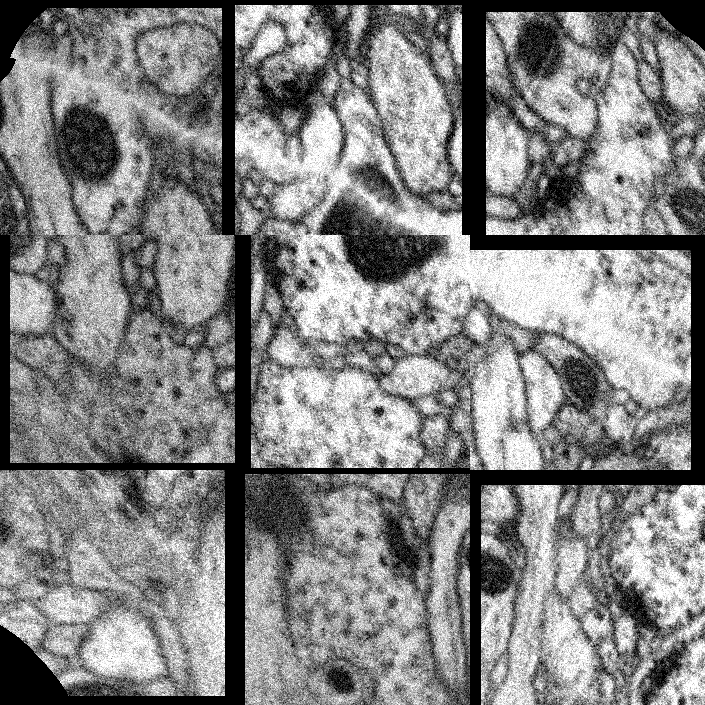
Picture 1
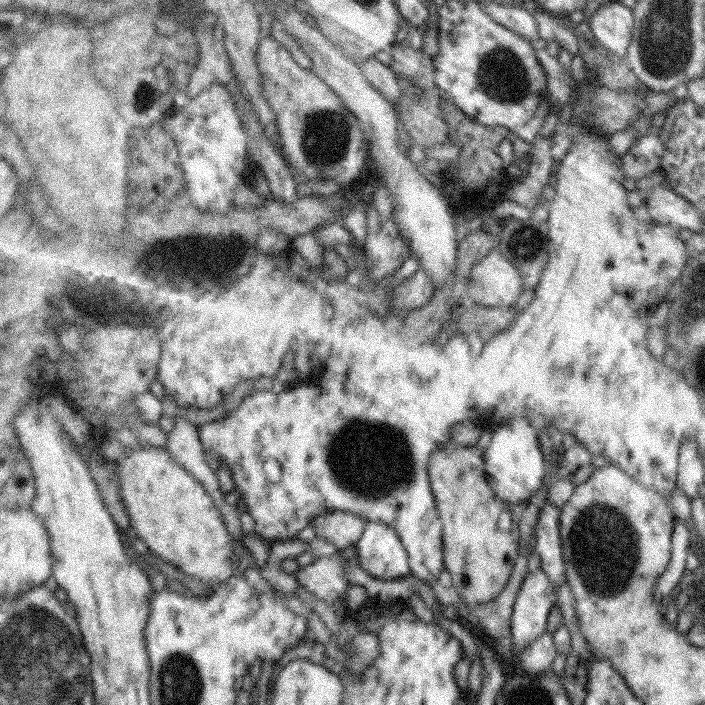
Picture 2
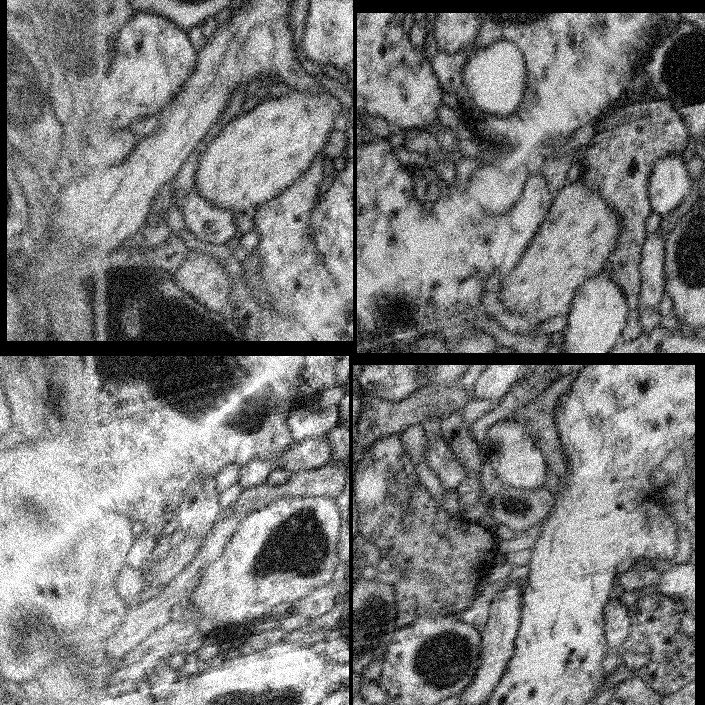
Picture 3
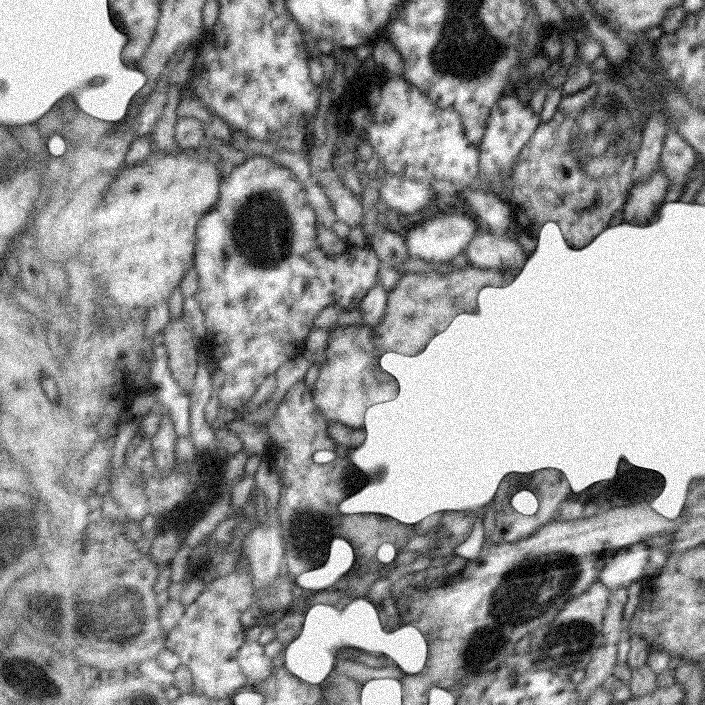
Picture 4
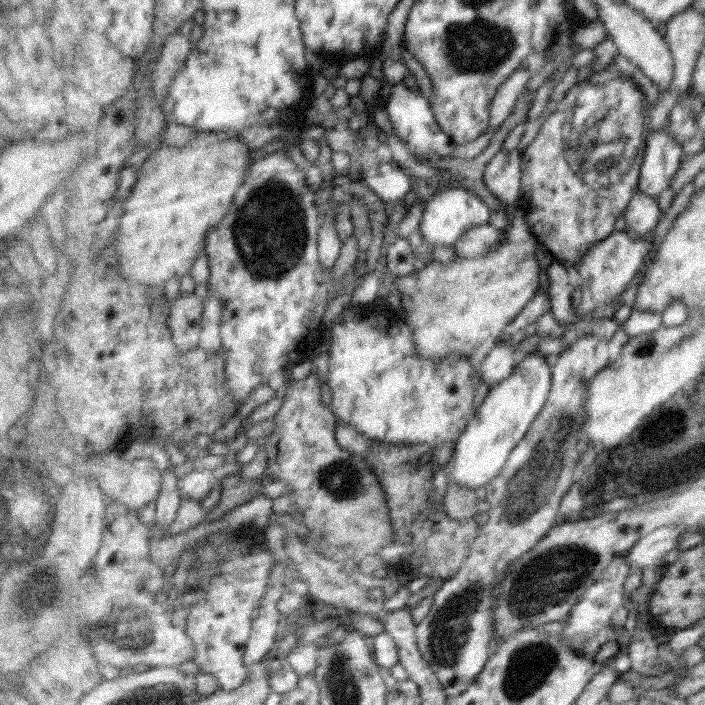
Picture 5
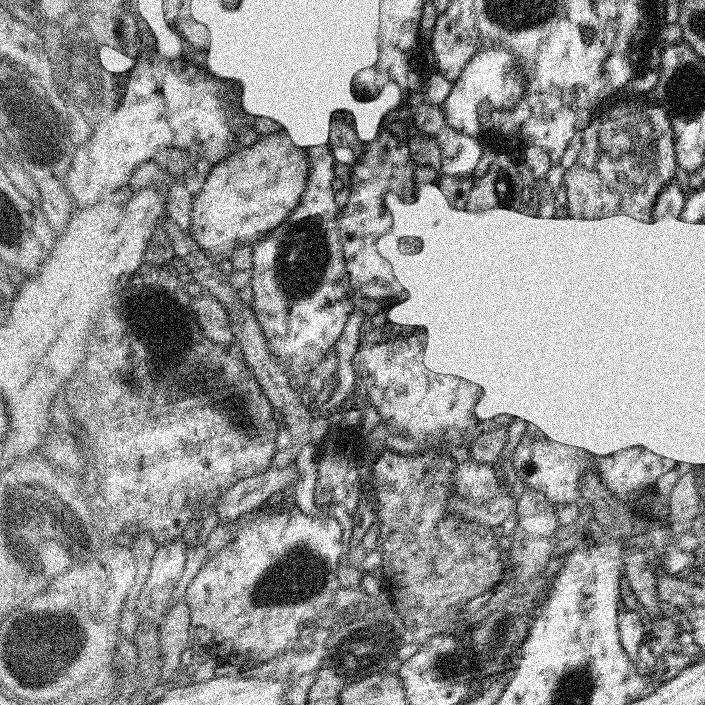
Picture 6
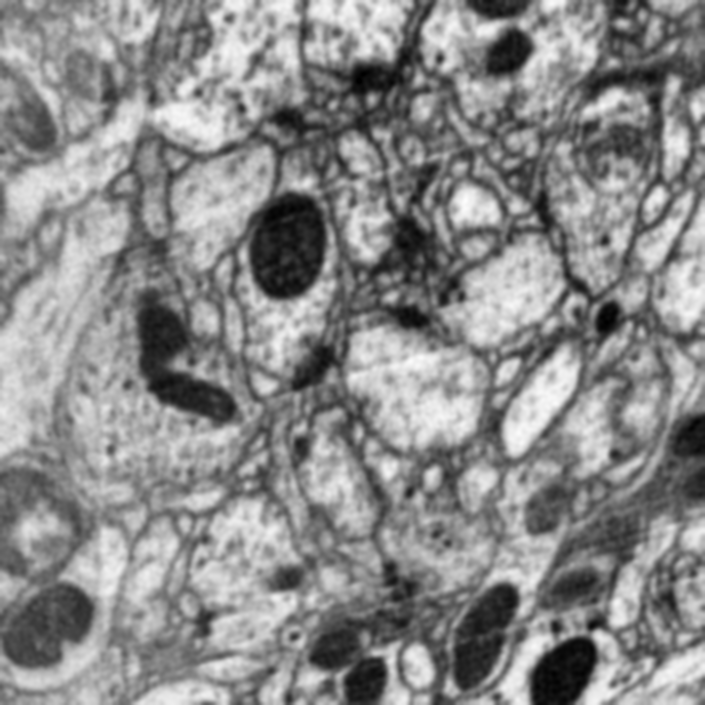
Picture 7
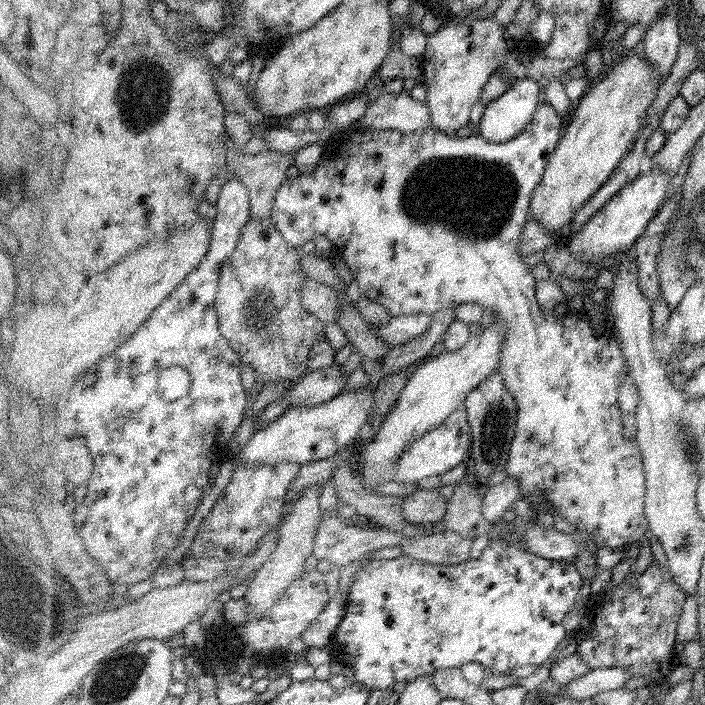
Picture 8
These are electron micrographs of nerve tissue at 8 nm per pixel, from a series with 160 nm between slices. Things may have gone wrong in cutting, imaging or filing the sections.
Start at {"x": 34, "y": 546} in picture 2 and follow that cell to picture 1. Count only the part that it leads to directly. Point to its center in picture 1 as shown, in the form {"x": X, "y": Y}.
{"x": 25, "y": 303}

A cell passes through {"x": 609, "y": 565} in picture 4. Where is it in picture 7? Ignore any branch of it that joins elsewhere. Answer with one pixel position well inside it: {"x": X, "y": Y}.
{"x": 701, "y": 535}

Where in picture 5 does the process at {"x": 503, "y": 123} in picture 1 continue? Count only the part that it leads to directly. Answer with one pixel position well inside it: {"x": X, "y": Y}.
{"x": 510, "y": 409}

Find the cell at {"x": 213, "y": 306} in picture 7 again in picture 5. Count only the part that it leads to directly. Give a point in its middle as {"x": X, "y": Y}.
{"x": 187, "y": 318}

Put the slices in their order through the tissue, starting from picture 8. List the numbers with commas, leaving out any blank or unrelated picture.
8, 1, 2, 3, 6, 7, 5, 4

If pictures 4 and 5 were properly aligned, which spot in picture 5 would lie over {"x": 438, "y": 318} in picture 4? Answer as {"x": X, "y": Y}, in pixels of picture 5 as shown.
{"x": 439, "y": 320}

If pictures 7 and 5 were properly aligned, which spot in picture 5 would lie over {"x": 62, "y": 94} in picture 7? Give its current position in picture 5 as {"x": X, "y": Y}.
{"x": 55, "y": 67}

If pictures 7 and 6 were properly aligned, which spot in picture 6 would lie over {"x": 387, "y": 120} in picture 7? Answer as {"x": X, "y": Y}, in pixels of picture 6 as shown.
{"x": 397, "y": 136}

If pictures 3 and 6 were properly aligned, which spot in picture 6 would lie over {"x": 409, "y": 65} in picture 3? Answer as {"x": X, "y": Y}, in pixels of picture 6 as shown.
{"x": 421, "y": 63}

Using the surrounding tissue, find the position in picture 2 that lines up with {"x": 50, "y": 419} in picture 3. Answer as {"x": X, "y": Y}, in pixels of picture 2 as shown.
{"x": 53, "y": 192}

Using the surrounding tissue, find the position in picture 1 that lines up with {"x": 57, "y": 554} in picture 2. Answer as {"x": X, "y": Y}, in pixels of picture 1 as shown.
{"x": 68, "y": 301}

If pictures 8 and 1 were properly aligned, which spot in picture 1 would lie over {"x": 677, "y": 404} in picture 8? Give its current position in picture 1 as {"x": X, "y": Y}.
{"x": 677, "y": 190}

